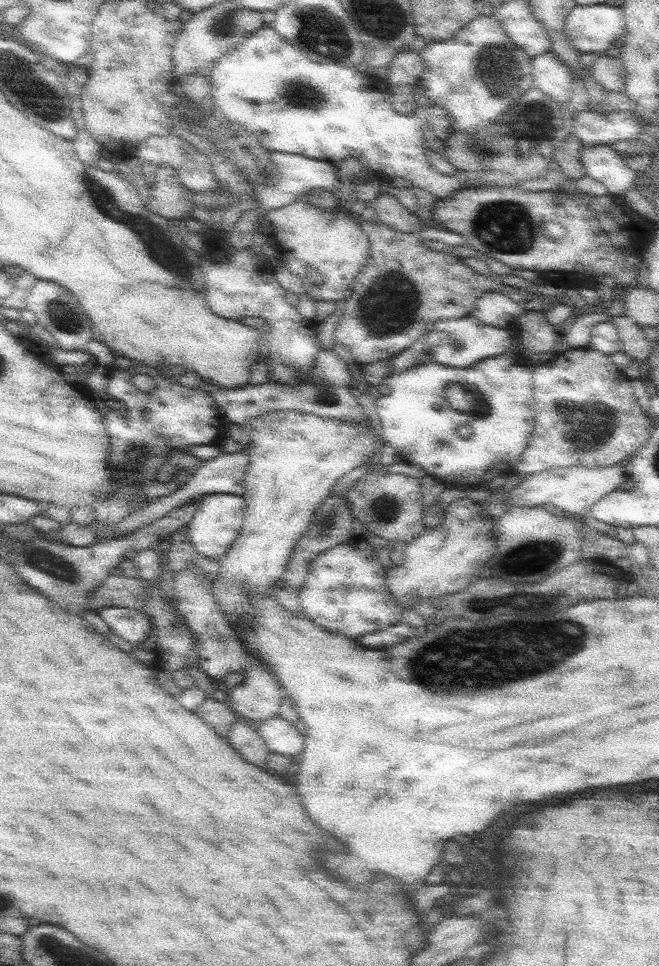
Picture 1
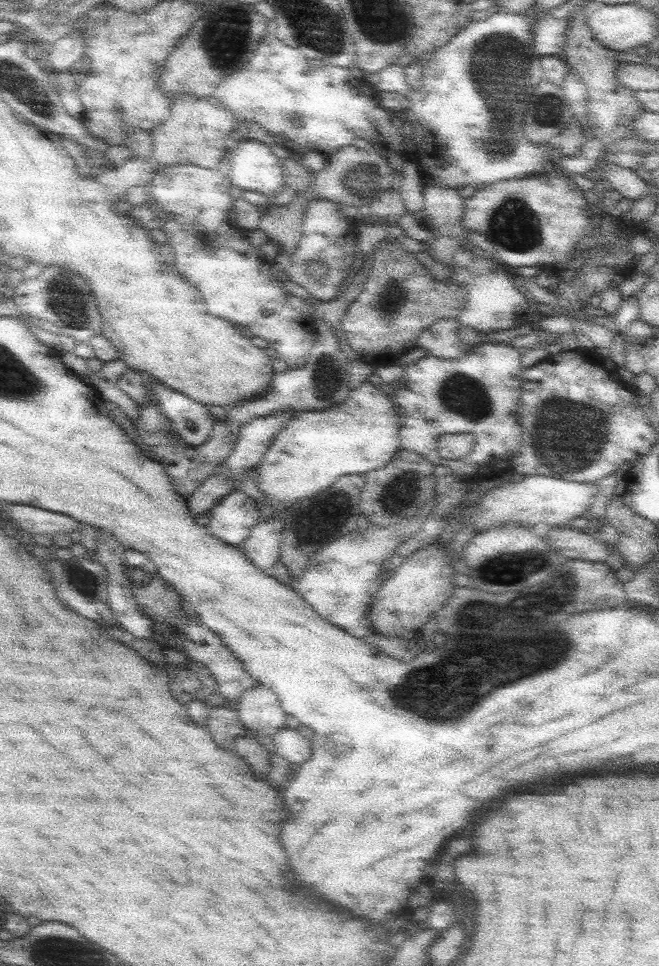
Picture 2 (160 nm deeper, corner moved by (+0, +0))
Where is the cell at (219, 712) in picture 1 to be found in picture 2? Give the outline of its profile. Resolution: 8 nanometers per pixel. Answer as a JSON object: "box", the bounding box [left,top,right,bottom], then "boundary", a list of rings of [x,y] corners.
{"box":[207,706,247,751],"boundary":[[[212,706],[207,726],[216,744],[228,751],[234,750],[236,739],[247,731],[240,720],[238,711],[226,707]]]}

